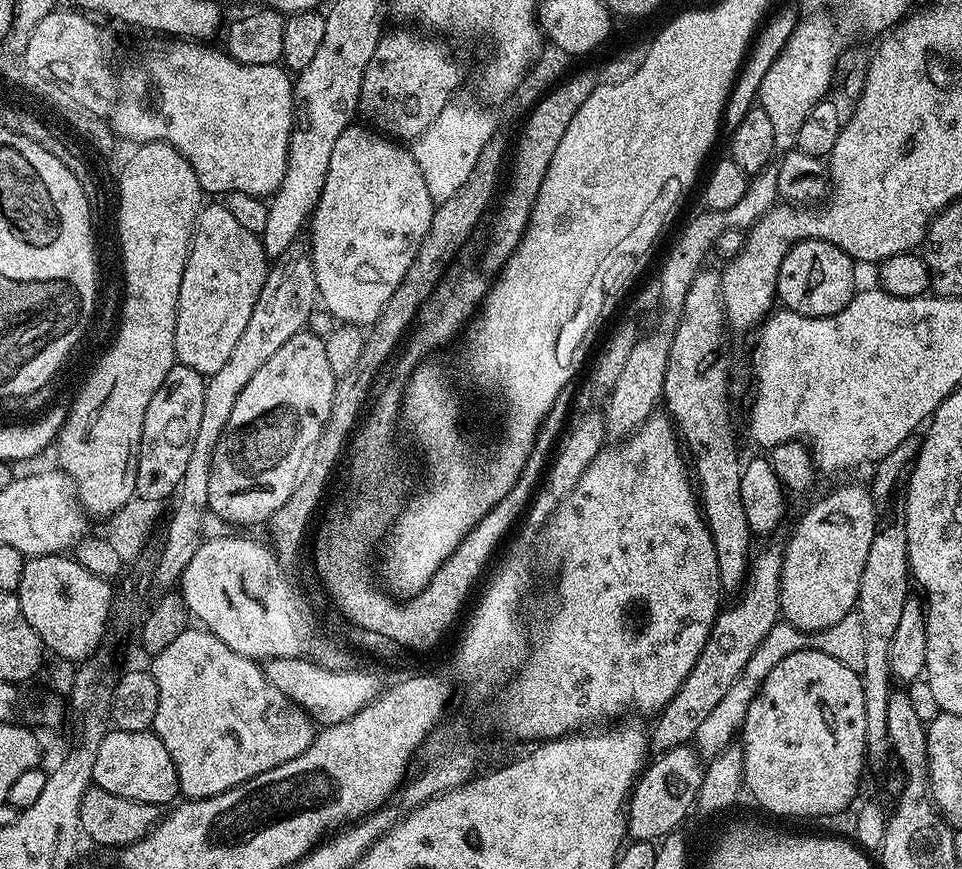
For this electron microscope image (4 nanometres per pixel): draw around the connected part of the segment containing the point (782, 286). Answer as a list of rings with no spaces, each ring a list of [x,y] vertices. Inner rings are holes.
[[[803,240],[802,242],[798,242],[789,250],[786,258],[782,258],[782,266],[778,270],[776,294],[779,303],[787,311],[797,312],[810,318],[822,318],[823,316],[838,314],[838,310],[845,308],[858,291],[855,267],[857,268],[857,265],[854,263],[852,257],[830,242],[826,242],[825,240]]]

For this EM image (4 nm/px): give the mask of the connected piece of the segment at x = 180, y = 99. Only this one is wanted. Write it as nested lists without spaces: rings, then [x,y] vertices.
[[[179,38],[171,39],[166,45],[152,49],[145,56],[140,56],[132,64],[132,76],[123,77],[122,88],[116,107],[110,113],[110,123],[116,136],[121,141],[133,140],[133,145],[139,146],[149,144],[150,142],[162,142],[174,146],[190,162],[194,174],[198,178],[201,189],[205,193],[220,192],[227,194],[229,192],[241,192],[261,198],[271,197],[276,192],[282,182],[282,178],[288,169],[288,143],[292,133],[292,89],[294,80],[291,75],[280,64],[271,64],[270,66],[246,66],[234,58],[227,56],[227,53],[214,49],[214,46],[207,46],[202,42],[193,42],[191,40],[181,40]]]

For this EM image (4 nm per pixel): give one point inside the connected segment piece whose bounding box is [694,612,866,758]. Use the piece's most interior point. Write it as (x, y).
(846, 641)

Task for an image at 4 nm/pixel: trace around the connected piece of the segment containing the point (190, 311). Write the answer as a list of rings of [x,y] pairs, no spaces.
[[[216,202],[201,207],[196,226],[192,229],[192,249],[188,251],[188,261],[182,274],[182,286],[178,290],[178,310],[174,326],[174,342],[176,343],[177,361],[190,366],[202,377],[218,374],[222,366],[230,359],[238,338],[242,338],[242,330],[246,330],[246,322],[250,322],[250,313],[254,311],[254,302],[258,302],[258,294],[262,294],[262,286],[268,277],[270,258],[264,252],[264,243],[257,233],[246,230],[224,208],[223,203]]]

